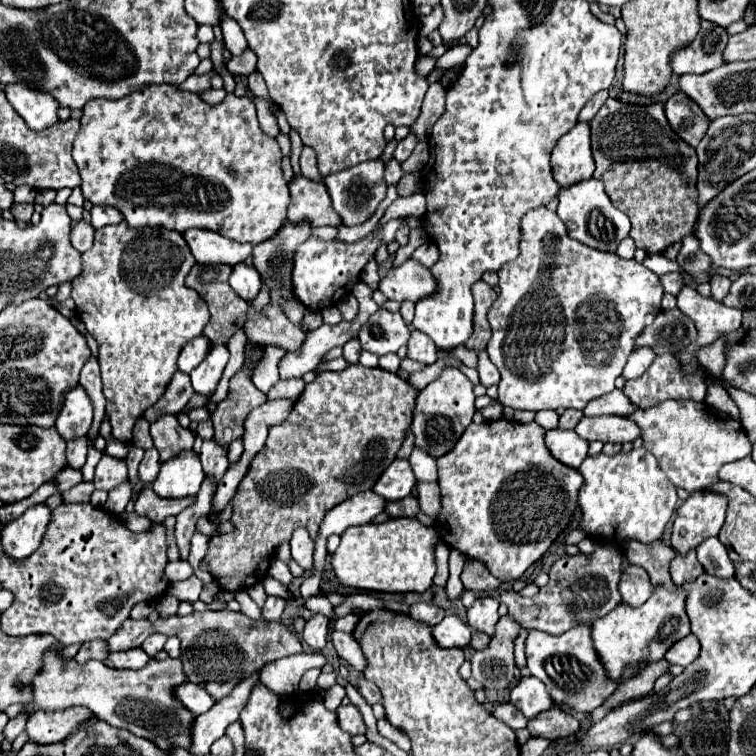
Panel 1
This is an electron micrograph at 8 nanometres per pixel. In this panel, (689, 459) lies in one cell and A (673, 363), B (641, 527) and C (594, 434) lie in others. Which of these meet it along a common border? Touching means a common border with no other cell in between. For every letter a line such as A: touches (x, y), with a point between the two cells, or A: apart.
A: touches (673, 399)
B: touches (658, 466)
C: touches (636, 424)

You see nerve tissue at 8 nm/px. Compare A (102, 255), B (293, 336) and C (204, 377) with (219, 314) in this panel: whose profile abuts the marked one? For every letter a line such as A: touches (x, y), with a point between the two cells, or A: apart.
A: touches (199, 295)
B: touches (246, 317)
C: touches (218, 342)

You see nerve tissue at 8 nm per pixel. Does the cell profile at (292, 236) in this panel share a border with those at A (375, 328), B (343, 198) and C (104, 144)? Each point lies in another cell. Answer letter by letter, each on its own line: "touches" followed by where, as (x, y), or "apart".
A: apart
B: apart
C: touches (272, 236)

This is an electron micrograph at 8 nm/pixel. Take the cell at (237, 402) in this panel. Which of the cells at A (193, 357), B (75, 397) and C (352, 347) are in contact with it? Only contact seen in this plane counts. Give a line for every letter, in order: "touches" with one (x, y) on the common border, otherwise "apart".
A: apart
B: apart
C: apart

